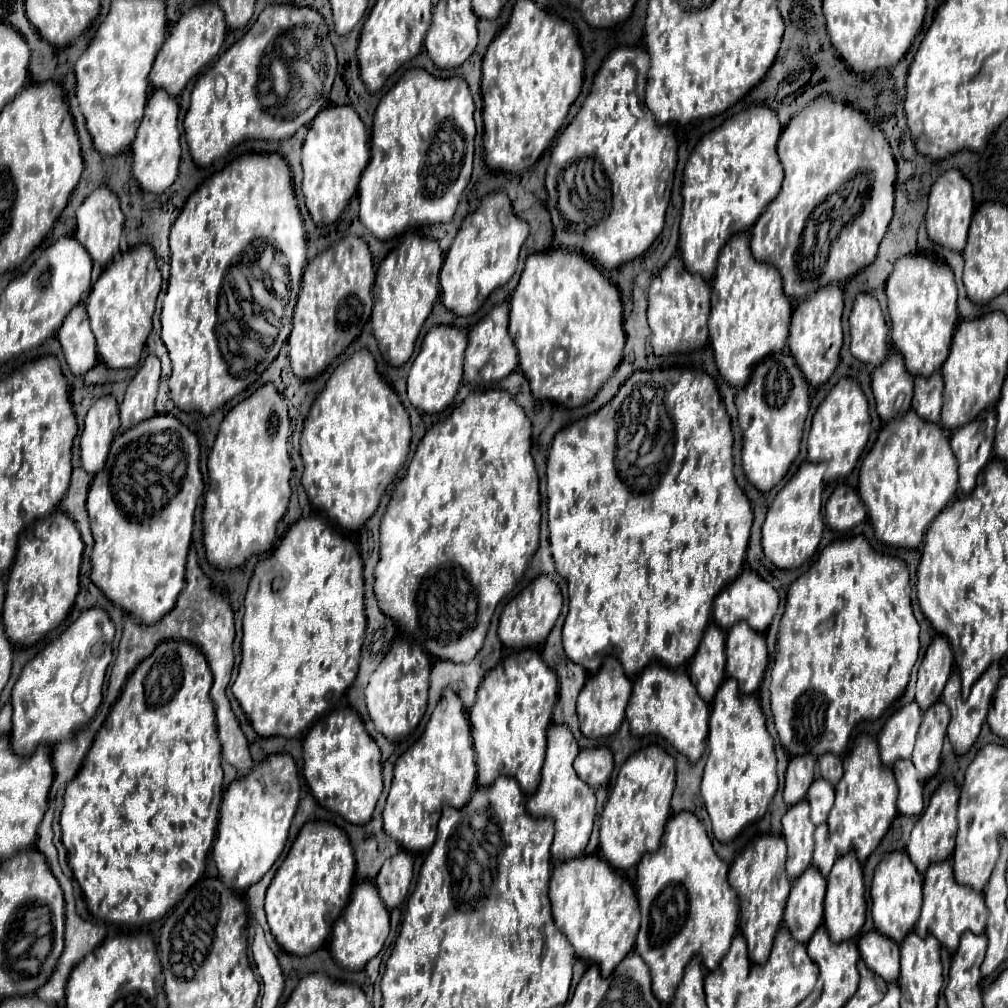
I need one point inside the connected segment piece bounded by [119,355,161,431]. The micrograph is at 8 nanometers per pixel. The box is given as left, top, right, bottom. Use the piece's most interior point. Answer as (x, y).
(139, 404)

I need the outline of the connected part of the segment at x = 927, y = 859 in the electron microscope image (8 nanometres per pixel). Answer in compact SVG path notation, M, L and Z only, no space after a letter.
M953 777L945 779L937 791L931 795L929 805L925 807L923 815L919 817L919 821L915 823L913 831L911 831L911 839L907 845L907 853L911 857L911 861L915 863L915 867L919 869L919 873L923 873L927 869L929 863L933 861L943 861L953 853L955 847L955 829L957 829L957 807L959 807L959 785Z

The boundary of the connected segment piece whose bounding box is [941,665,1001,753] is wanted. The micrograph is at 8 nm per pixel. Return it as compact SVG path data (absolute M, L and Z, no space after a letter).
M991 665L991 669L987 669L987 673L983 673L983 677L979 677L979 681L975 681L975 685L971 687L971 695L967 699L961 699L961 687L959 687L959 675L953 673L943 689L943 695L941 695L941 701L949 707L951 711L951 723L947 727L947 737L953 745L953 749L957 753L967 753L969 747L975 743L979 731L981 731L981 725L987 717L987 711L989 711L989 703L993 699L993 693L995 693L995 687L997 687L997 681L1001 677L1001 665Z

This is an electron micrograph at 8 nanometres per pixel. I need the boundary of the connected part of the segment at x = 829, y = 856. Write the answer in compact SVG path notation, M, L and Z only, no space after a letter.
M821 823L815 829L815 851L813 851L813 865L823 873L823 877L829 875L835 859L837 859L837 849L829 839L829 829L827 823Z

